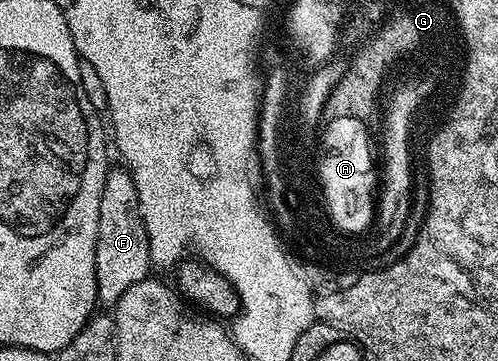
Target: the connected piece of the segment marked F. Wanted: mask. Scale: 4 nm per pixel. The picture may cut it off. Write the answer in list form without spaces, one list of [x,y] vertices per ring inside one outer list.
[[[109,168],[98,208],[100,222],[96,240],[96,299],[101,306],[115,307],[118,299],[122,299],[122,295],[126,295],[134,283],[145,280],[149,276],[148,269],[153,268],[146,227],[140,217],[138,193],[127,169]]]

